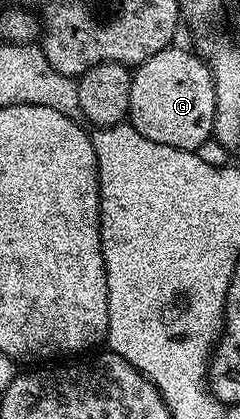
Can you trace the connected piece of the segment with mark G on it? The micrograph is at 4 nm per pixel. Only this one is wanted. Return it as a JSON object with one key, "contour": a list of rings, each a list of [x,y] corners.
{"contour":[[[174,44],[163,52],[155,52],[151,60],[132,71],[127,122],[147,140],[155,140],[155,144],[195,152],[213,137],[217,93],[213,73],[204,58],[192,49],[180,50],[179,46]]]}

